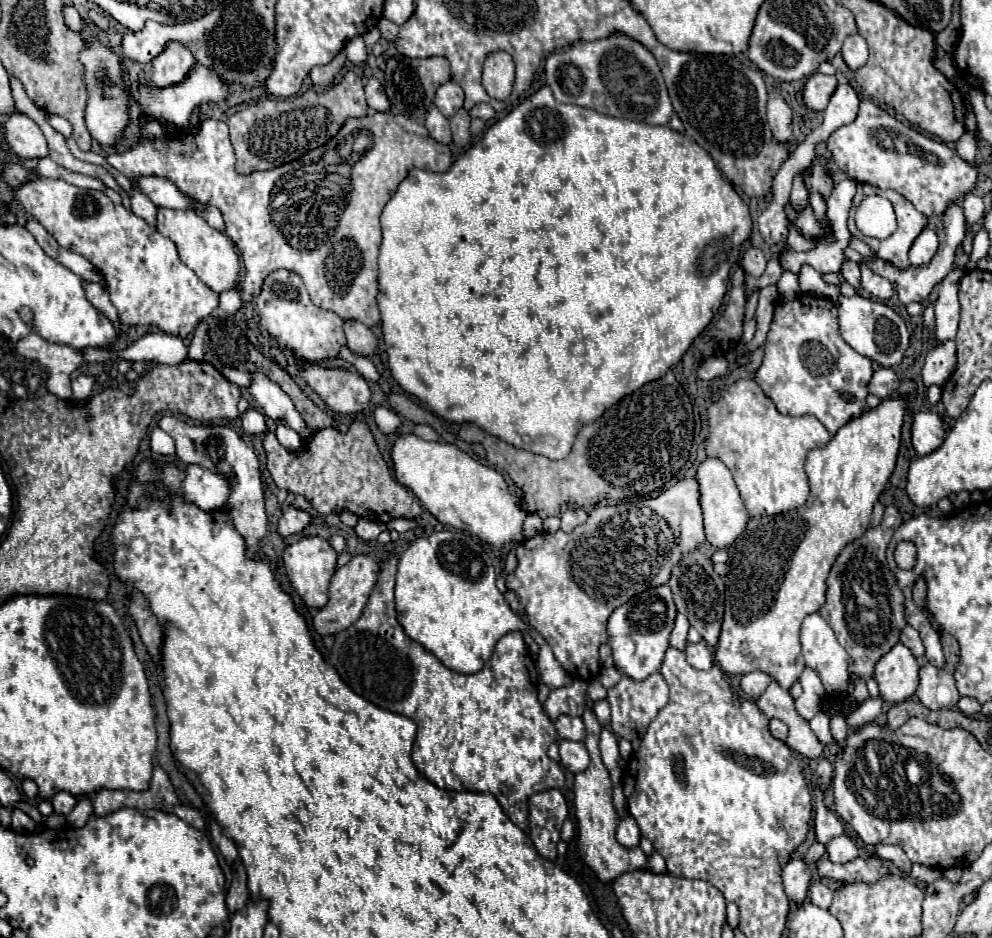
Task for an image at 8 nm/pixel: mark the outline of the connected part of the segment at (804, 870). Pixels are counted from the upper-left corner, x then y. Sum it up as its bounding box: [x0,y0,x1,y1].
[782,860,812,904]

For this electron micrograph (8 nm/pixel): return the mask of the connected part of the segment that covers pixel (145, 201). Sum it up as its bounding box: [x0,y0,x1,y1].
[130,180,156,226]

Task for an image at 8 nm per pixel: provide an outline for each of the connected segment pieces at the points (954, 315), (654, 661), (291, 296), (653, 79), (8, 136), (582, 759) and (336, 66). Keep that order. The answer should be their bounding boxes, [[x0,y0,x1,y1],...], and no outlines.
[[934,270,964,342],[608,584,676,680],[256,270,346,364],[544,32,672,126],[4,112,48,160],[560,740,590,774],[310,52,346,88]]

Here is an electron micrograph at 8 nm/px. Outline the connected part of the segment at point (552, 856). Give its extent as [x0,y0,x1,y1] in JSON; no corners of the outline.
[528,790,568,862]

